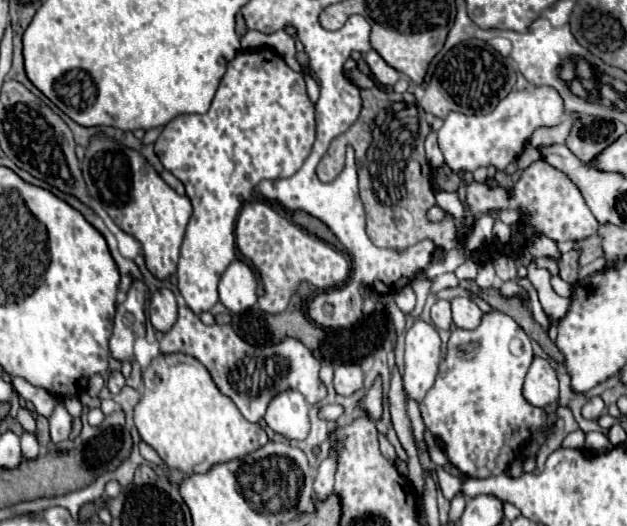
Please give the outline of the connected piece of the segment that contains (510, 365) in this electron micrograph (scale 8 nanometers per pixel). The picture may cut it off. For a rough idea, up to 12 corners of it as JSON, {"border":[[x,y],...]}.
{"border":[[507,314],[451,330],[419,408],[463,476],[499,476],[547,424]]}

